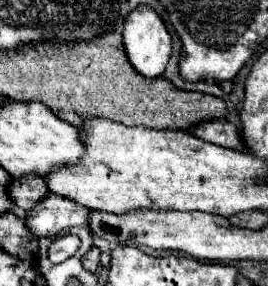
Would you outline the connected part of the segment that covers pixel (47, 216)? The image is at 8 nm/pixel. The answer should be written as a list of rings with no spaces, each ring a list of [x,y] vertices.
[[[46,193],[40,203],[26,213],[26,227],[36,237],[52,237],[58,231],[70,229],[74,225],[86,227],[88,225],[90,209],[68,201],[56,193]]]

